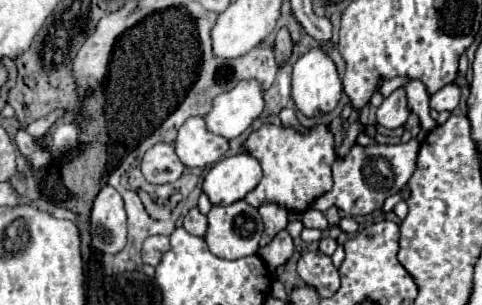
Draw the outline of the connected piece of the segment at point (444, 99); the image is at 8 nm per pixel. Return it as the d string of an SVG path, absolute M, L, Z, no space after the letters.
M448 84L442 90L438 90L436 94L432 94L430 108L436 110L436 112L442 112L442 110L450 110L452 112L458 106L458 100L460 100L458 86L456 84Z

